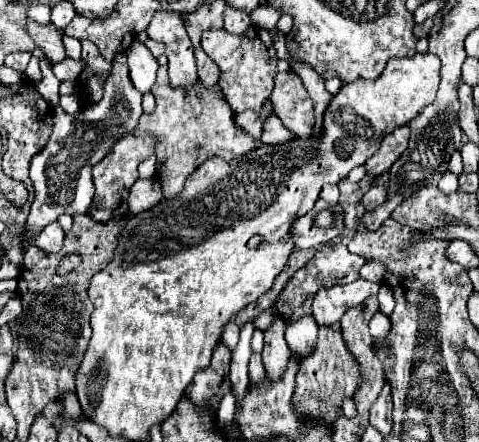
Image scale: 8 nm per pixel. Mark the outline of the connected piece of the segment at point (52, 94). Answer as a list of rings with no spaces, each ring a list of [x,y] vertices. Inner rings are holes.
[[[46,57],[40,58],[39,68],[41,68],[41,80],[37,82],[37,92],[39,92],[51,106],[55,106],[57,100],[59,100],[59,80],[53,76]]]

